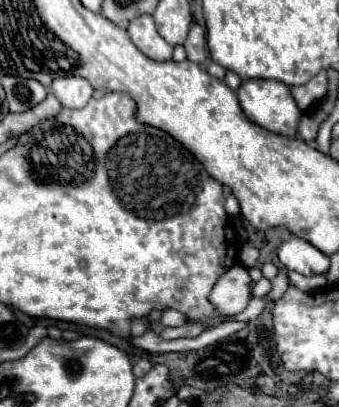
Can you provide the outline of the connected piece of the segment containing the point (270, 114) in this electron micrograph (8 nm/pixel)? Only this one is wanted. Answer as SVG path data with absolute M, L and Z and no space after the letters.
M243 80L237 92L237 98L241 102L245 116L251 122L281 136L289 136L289 138L297 136L297 128L299 128L299 120L303 112L297 108L297 102L293 100L287 84L281 84L279 80Z

